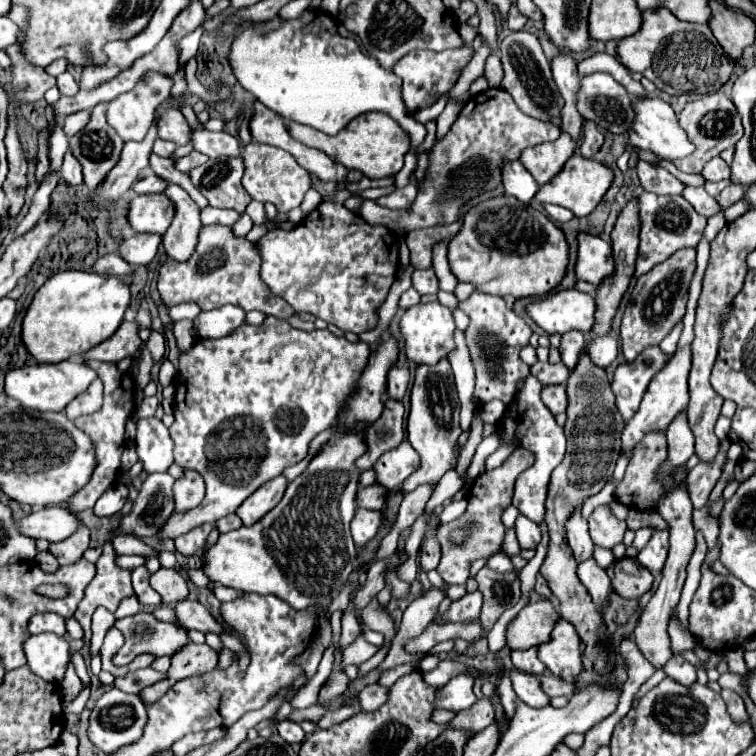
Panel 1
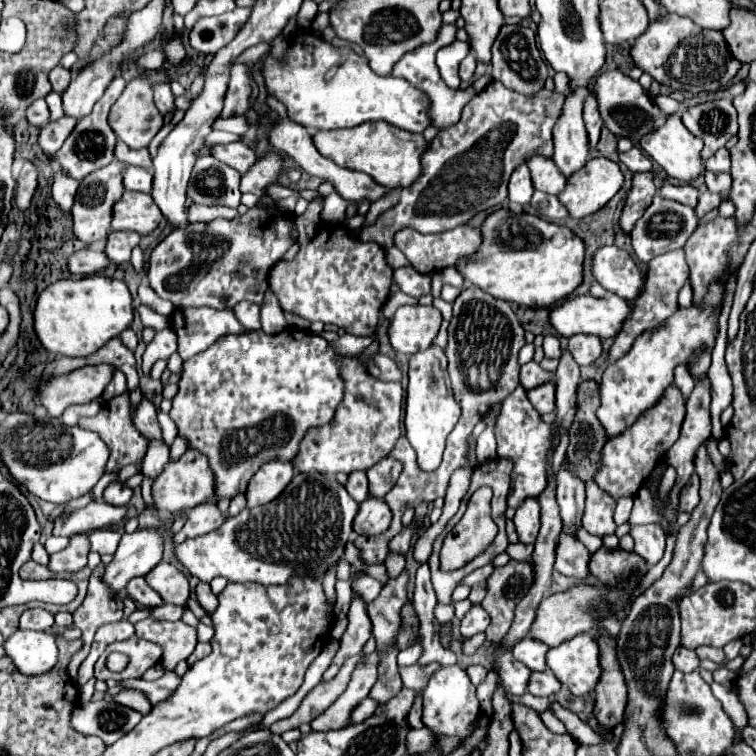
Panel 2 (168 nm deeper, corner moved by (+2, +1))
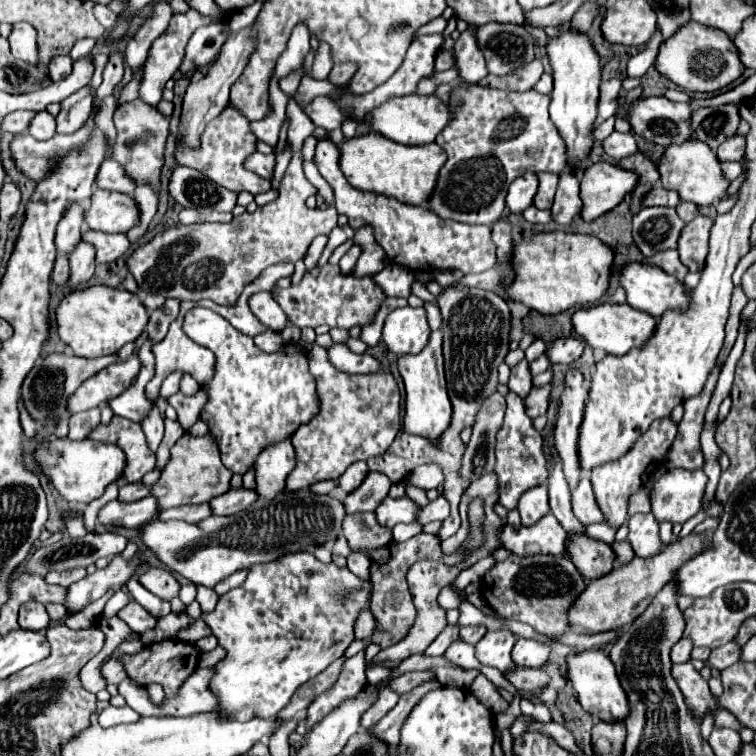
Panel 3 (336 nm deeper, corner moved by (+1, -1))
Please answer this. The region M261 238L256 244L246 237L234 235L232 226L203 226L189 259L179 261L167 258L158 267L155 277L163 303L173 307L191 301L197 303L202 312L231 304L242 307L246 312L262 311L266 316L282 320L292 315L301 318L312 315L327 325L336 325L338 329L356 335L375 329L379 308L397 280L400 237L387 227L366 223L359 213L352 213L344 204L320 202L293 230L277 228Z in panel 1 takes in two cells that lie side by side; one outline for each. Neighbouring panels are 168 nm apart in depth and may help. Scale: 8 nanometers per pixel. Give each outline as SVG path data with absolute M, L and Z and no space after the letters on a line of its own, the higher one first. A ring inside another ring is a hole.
M320 202L314 211L310 212L293 230L286 230L277 228L275 230L266 233L264 237L261 237L260 241L257 242L258 251L260 252L260 258L262 258L262 266L260 275L262 281L269 285L274 295L280 296L285 300L285 303L289 303L295 311L305 312L307 315L312 315L316 319L323 320L327 325L336 325L338 329L342 329L344 332L351 331L356 335L364 333L364 331L374 330L379 320L379 308L387 299L388 292L392 288L395 280L397 280L397 270L399 267L399 240L400 237L395 236L393 232L390 232L387 227L380 225L372 225L366 223L360 214L349 211L344 207L344 204L332 203L332 202Z
M203 226L198 235L196 248L193 248L189 259L165 260L165 263L158 267L155 277L160 297L168 307L191 301L197 303L202 312L231 304L242 307L246 312L262 311L266 316L282 320L287 320L292 315L307 317L305 312L295 311L284 299L274 295L269 285L262 281L262 258L257 244L248 241L246 237L234 235L232 226Z

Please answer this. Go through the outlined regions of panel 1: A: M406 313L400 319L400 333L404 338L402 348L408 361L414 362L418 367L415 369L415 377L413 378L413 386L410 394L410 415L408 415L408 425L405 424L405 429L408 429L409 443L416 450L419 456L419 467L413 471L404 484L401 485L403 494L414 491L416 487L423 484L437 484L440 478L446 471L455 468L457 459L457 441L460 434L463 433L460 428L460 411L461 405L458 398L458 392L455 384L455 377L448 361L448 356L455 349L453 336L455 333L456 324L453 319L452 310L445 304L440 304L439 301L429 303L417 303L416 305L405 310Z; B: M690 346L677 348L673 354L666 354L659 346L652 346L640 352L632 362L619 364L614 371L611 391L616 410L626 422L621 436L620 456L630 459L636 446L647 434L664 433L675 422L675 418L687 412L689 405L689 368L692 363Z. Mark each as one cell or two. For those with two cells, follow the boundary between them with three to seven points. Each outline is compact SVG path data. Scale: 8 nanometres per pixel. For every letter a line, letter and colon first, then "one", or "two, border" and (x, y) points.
A: two, border (446, 358), (443, 357), (434, 364), (420, 364), (418, 366)
B: two, border (673, 354), (650, 380), (637, 410), (626, 422)

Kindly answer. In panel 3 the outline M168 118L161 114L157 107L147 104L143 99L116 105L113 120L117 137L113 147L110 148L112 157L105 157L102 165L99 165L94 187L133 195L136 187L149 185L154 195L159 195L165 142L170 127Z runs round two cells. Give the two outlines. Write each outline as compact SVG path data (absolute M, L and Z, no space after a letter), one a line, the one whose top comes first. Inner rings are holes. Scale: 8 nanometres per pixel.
M137 99L116 105L114 125L117 137L111 149L112 158L125 168L125 175L134 180L136 187L149 185L154 195L161 190L161 169L163 168L164 152L169 135L169 117L161 114L157 107L147 104L143 99Z
M105 157L102 165L99 165L94 187L129 195L133 195L136 189L134 180L125 175L125 168L112 157Z

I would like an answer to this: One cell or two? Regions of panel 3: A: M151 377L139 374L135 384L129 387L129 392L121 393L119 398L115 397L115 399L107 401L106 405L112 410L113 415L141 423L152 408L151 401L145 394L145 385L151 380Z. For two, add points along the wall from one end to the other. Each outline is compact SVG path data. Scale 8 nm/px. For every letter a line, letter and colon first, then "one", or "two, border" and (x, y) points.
A: one

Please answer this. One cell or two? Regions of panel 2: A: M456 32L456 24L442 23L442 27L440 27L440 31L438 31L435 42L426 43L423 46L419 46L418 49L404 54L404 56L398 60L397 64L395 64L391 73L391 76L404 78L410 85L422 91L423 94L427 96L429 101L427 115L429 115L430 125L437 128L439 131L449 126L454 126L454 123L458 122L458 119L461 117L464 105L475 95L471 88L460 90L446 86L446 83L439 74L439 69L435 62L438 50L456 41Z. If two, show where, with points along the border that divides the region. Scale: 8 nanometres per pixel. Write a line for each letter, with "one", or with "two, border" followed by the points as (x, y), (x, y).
A: one

